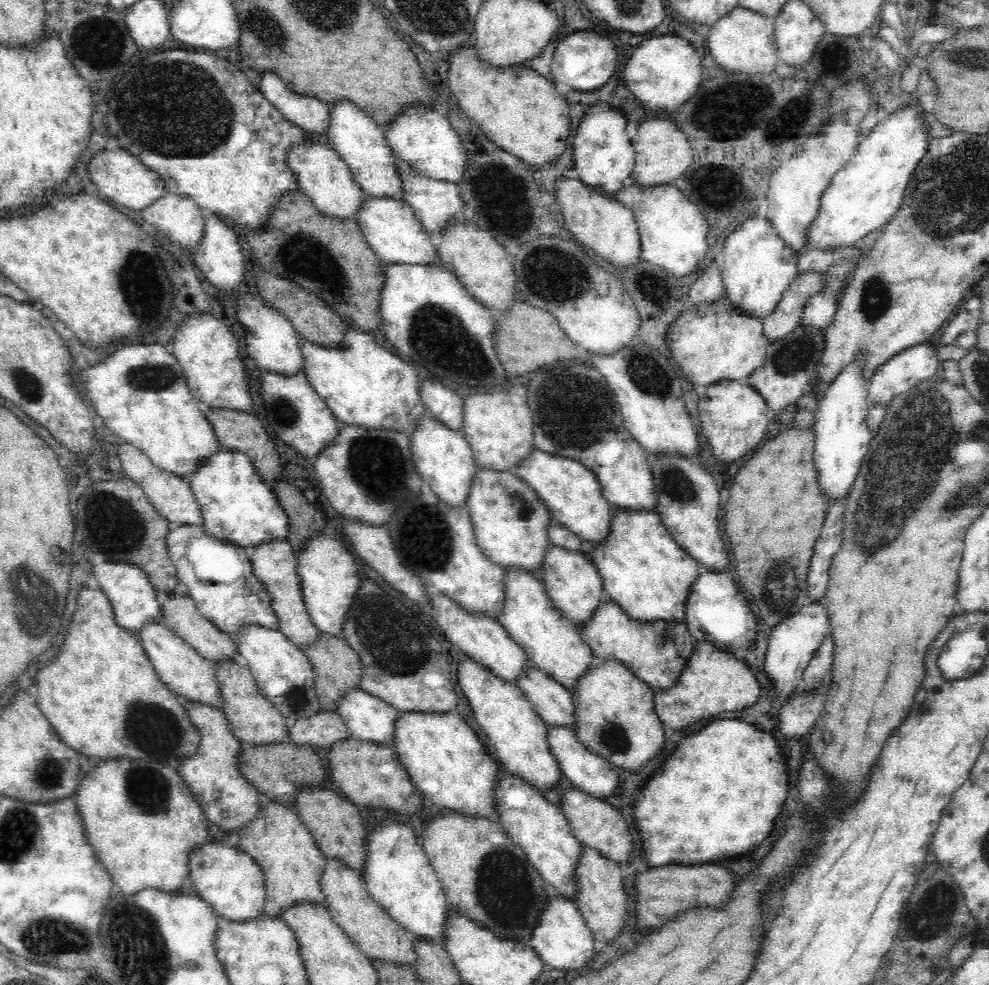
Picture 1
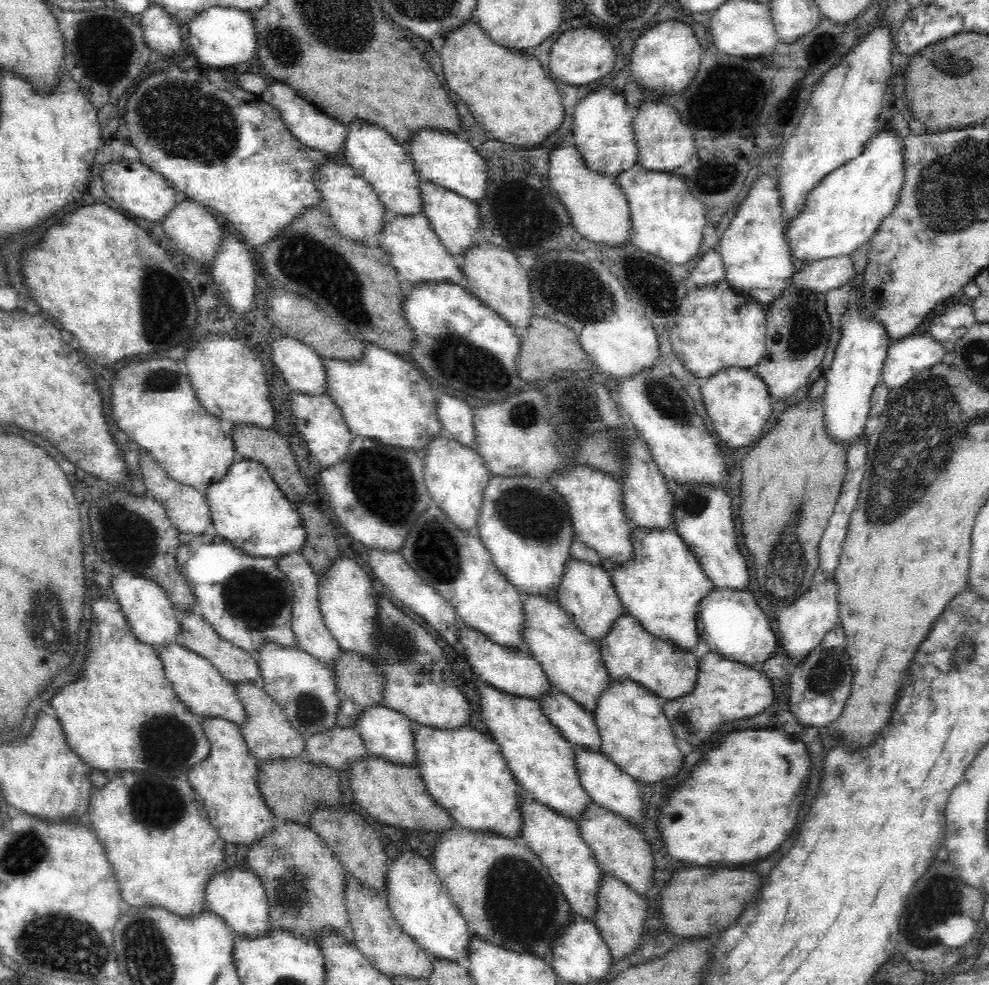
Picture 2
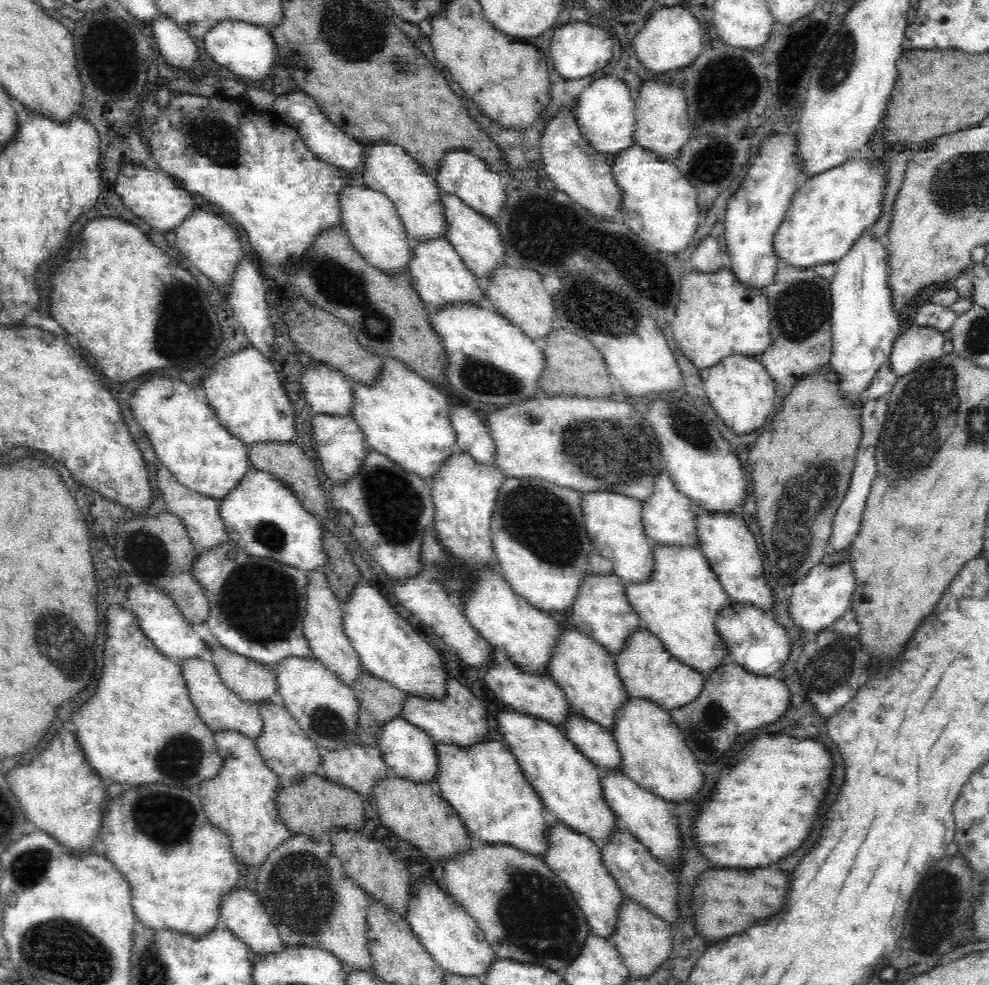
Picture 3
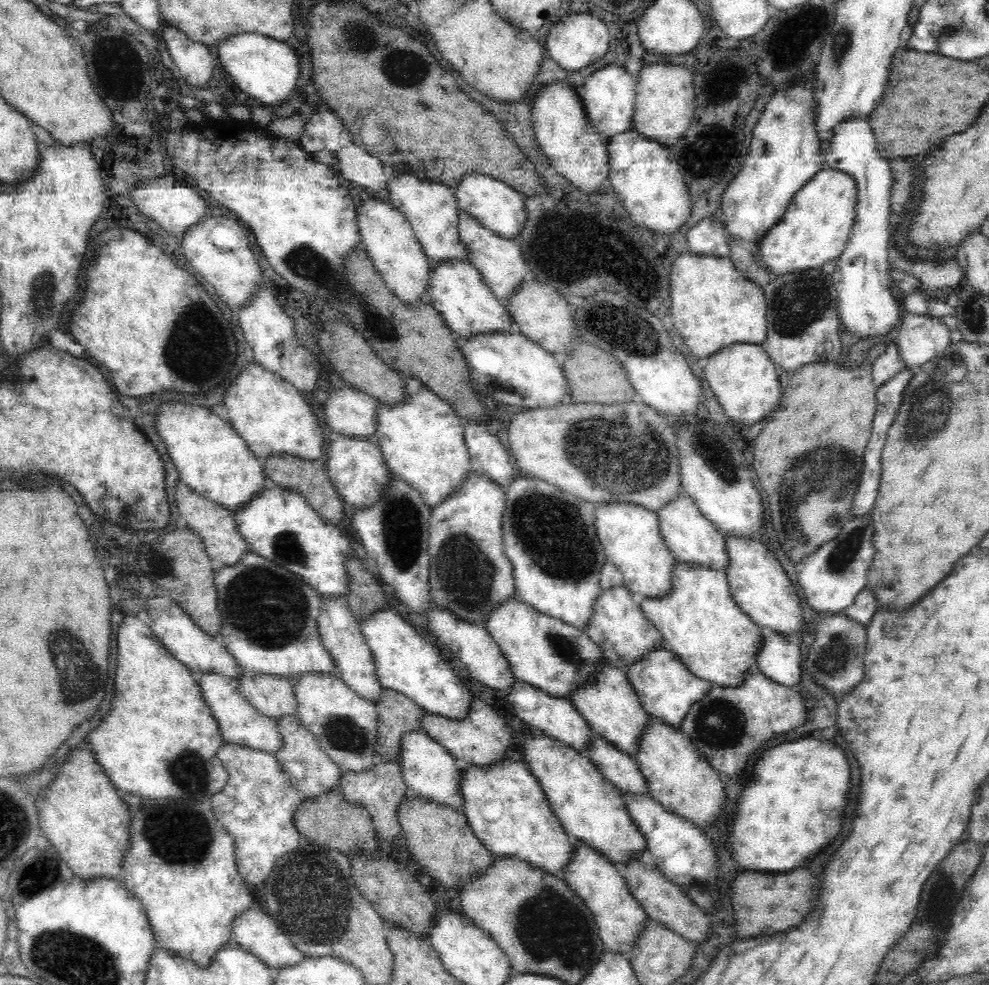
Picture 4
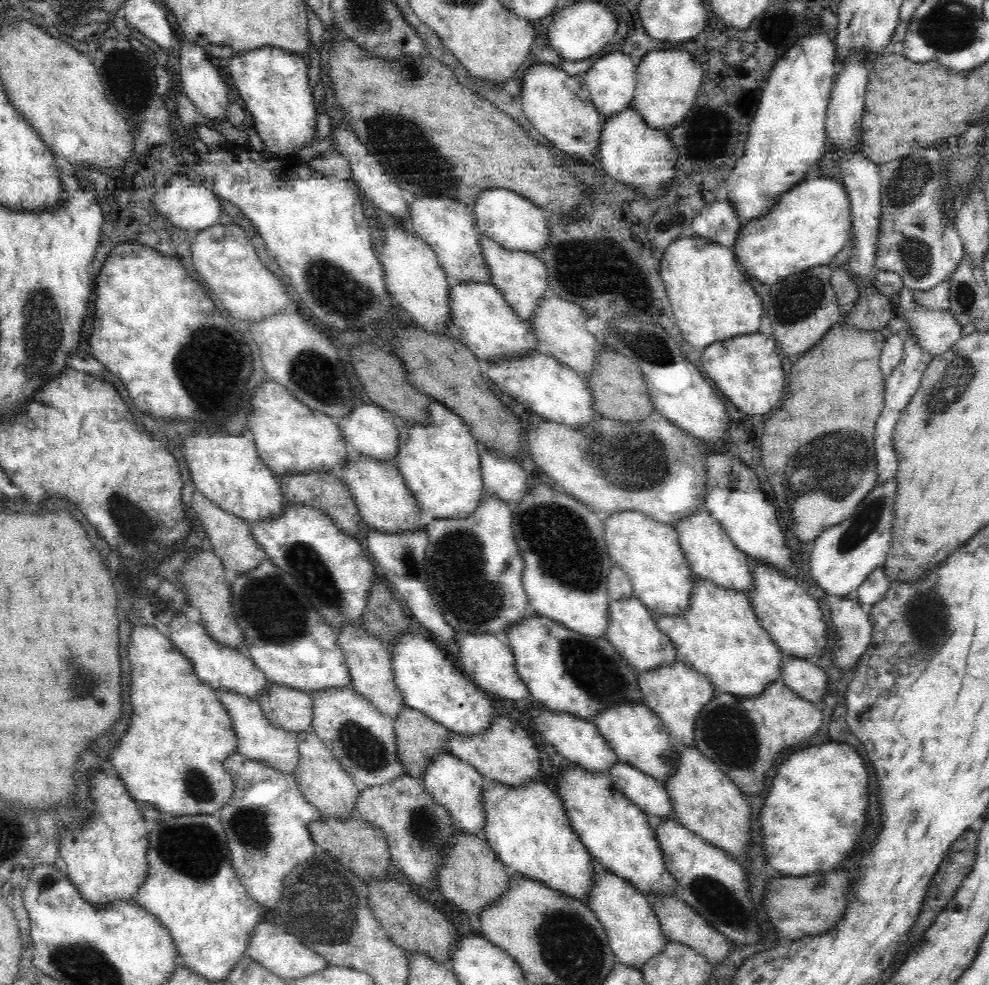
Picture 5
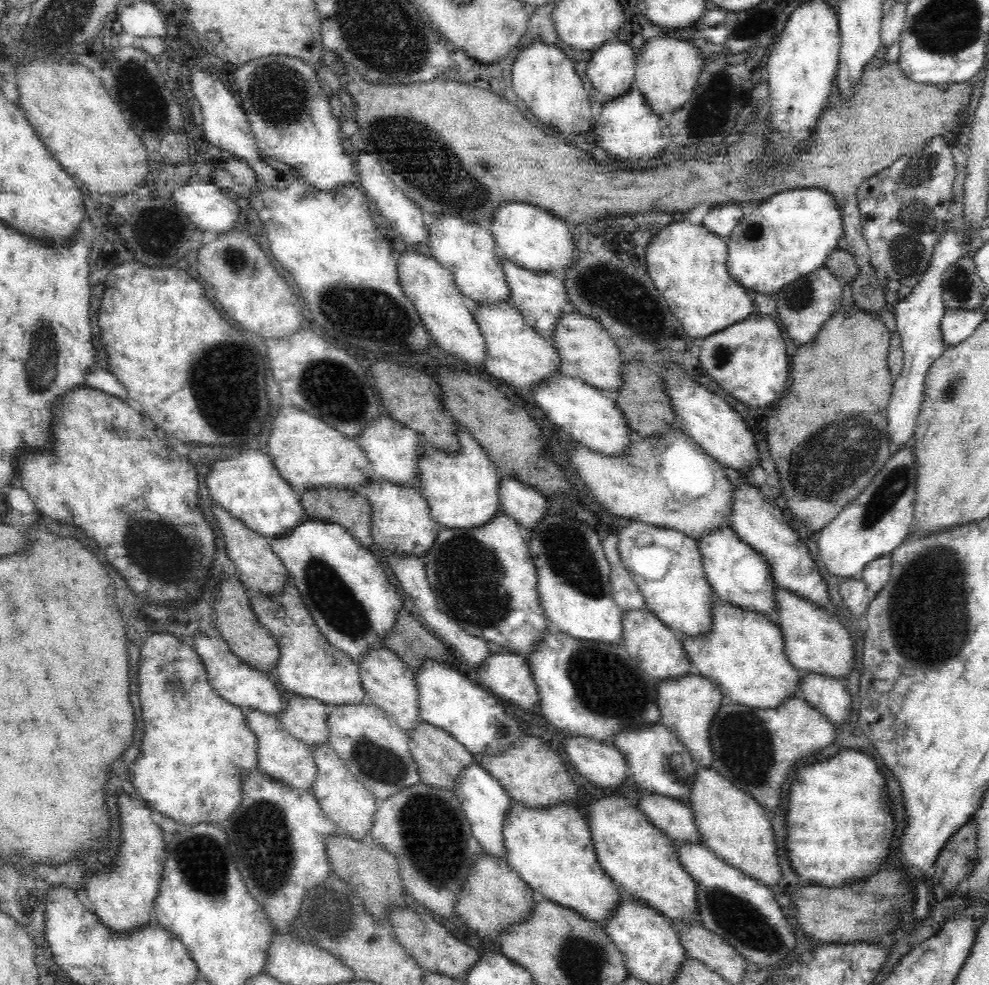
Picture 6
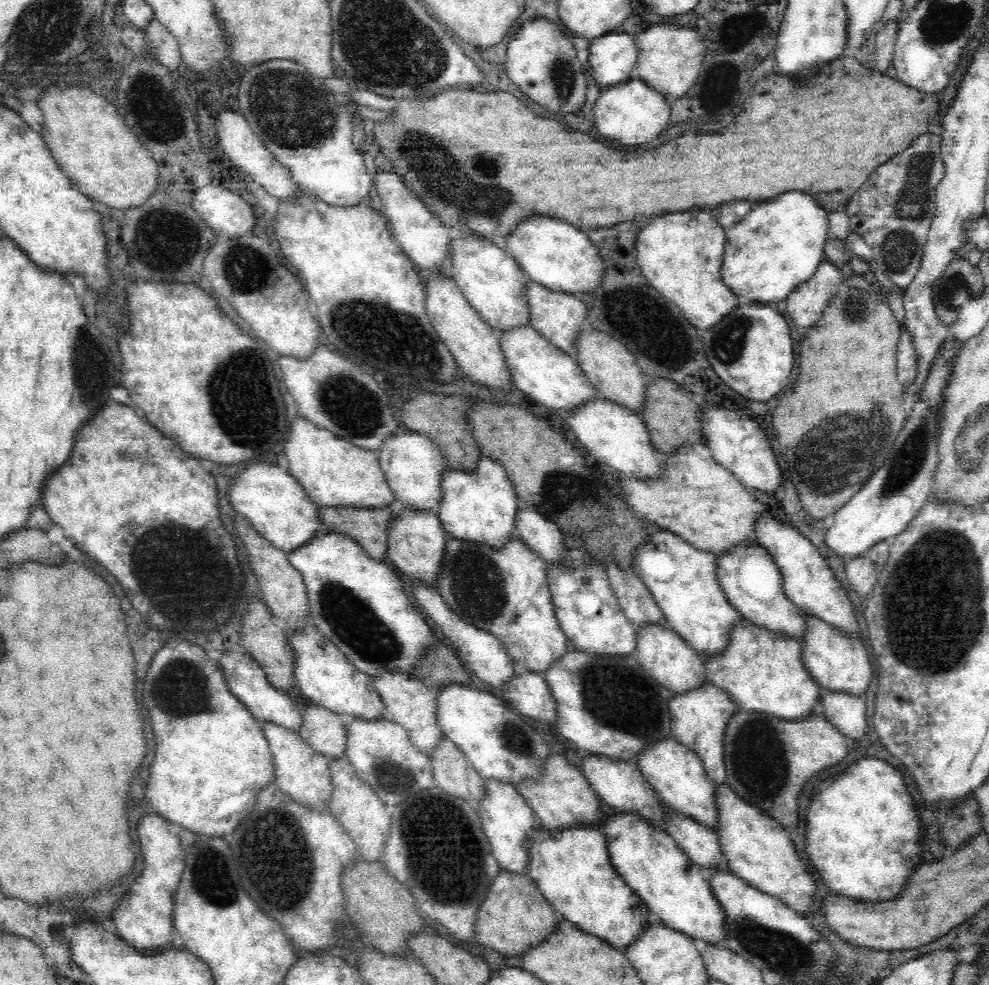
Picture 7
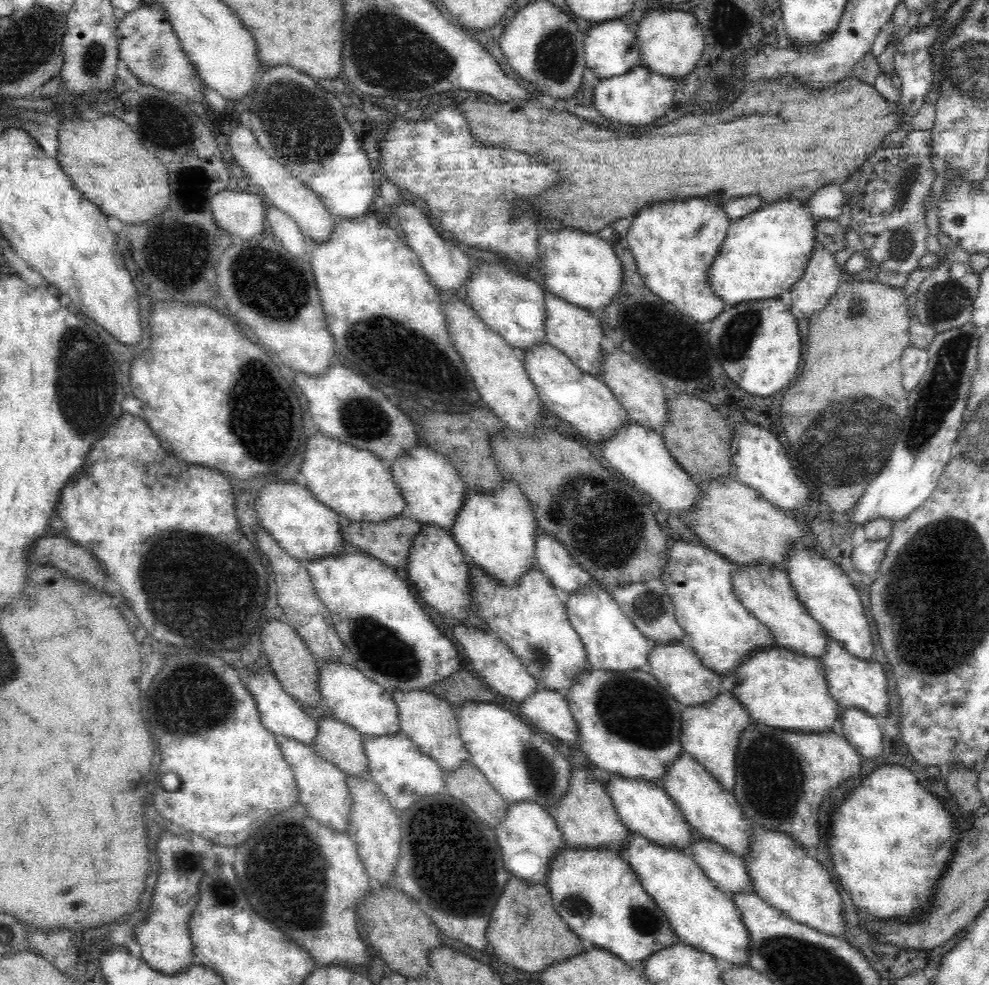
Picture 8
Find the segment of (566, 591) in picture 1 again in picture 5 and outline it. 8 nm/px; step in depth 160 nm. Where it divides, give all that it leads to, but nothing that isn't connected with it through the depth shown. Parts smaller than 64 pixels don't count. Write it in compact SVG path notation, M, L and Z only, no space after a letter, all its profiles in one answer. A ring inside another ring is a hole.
M638 598L611 600L608 613L608 628L605 629L603 638L612 645L612 648L632 669L642 672L661 664L670 664L672 661L676 661L676 649L672 641L656 627L650 611Z

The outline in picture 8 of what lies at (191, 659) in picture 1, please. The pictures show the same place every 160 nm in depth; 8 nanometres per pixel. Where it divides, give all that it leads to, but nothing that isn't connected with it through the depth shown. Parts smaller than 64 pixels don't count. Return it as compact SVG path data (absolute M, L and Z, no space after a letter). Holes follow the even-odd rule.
M275 735L275 739L294 774L299 802L306 807L313 819L331 829L332 832L347 833L347 820L349 812L352 810L352 799L345 772L335 764L323 759L313 747L285 736Z

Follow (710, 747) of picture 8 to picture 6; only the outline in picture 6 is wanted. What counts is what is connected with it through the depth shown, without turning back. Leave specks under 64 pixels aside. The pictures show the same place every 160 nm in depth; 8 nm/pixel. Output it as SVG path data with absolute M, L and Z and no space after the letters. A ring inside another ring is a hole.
M692 671L687 675L664 679L656 684L656 706L660 711L659 722L670 729L670 732L682 743L698 766L711 766L712 753L708 742L708 727L714 713L722 706L721 690L710 679Z

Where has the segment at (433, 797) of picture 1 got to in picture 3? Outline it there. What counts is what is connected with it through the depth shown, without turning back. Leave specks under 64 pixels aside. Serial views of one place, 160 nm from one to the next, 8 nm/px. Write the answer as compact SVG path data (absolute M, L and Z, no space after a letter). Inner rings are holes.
M487 738L467 747L432 743L436 759L433 784L459 816L472 846L482 842L502 844L544 856L543 832L548 825L541 815L543 804L524 778L508 744Z

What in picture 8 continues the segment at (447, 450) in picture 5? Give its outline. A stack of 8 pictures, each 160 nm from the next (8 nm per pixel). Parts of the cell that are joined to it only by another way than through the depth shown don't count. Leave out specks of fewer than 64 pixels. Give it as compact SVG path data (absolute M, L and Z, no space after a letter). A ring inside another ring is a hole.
M506 479L504 488L497 489L496 494L490 496L476 494L475 489L466 488L465 503L457 513L450 533L463 554L468 555L477 568L504 585L512 586L525 576L526 570L538 569L535 557L538 530L533 506L527 496L516 482Z

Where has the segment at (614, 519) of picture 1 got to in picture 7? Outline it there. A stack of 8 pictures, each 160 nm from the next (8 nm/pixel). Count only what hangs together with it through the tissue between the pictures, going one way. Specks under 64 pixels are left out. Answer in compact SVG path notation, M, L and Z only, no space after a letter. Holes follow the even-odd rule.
M747 619L738 621L730 630L729 645L718 657L705 658L707 680L718 688L724 689L739 711L764 713L783 721L800 721L814 712L821 713L823 689L809 675L801 662L802 643L783 637L750 623Z

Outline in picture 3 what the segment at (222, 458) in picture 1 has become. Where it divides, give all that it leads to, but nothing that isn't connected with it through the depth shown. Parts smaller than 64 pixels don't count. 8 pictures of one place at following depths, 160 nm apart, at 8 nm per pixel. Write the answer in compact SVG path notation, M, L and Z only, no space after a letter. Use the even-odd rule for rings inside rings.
M250 466L217 505L227 540L243 548L246 554L273 559L302 572L318 572L326 564L321 521L302 508L286 483L270 473Z

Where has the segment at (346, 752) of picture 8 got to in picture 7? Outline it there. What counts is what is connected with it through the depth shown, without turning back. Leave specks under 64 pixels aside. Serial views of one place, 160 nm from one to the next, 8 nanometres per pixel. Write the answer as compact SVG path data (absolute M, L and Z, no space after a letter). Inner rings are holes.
M303 708L299 735L329 762L345 758L346 719L326 708Z

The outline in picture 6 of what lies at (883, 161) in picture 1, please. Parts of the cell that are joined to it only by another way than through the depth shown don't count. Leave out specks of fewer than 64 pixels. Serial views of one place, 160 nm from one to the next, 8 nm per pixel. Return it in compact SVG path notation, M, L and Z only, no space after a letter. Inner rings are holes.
M823 188L784 189L762 199L754 205L750 215L734 227L728 242L728 271L747 289L768 296L793 280L825 266L828 256L838 248L838 240L844 233L844 222L836 197Z

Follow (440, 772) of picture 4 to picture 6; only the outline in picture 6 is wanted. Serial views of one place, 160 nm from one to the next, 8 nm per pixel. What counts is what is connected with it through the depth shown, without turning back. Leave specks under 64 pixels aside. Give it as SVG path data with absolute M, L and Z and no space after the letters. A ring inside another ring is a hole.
M470 763L461 768L453 783L451 792L458 801L460 812L471 828L472 836L483 848L484 852L493 857L502 857L505 854L504 839L502 838L502 821L512 798L504 790L504 787L489 773L476 763Z

